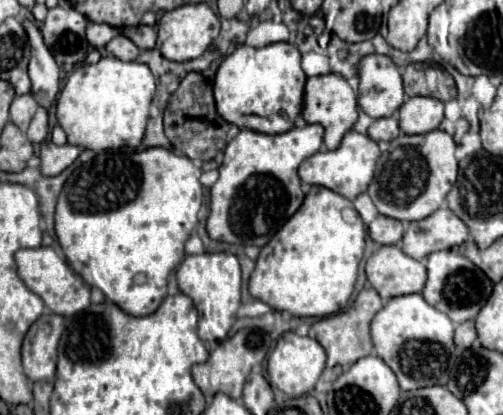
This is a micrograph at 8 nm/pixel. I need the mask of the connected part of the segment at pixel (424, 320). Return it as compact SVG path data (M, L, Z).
M422 294L396 296L372 320L374 352L392 368L402 390L416 390L448 382L448 362L454 354L452 320L430 306Z

